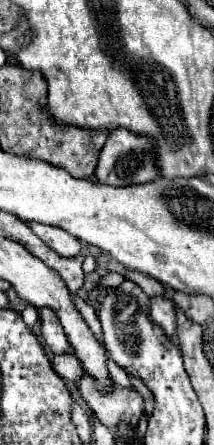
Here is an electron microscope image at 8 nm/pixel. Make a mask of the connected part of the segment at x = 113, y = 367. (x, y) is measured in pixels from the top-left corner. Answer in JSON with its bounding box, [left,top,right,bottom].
[106,351,130,387]

